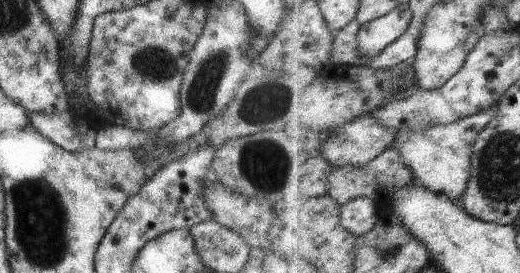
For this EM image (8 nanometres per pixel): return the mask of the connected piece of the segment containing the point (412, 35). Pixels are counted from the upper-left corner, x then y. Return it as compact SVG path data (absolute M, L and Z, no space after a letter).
M415 18L412 20L410 27L399 40L385 47L378 57L369 62L369 66L374 69L388 69L393 66L413 62L418 53L418 42L425 31L421 22Z

